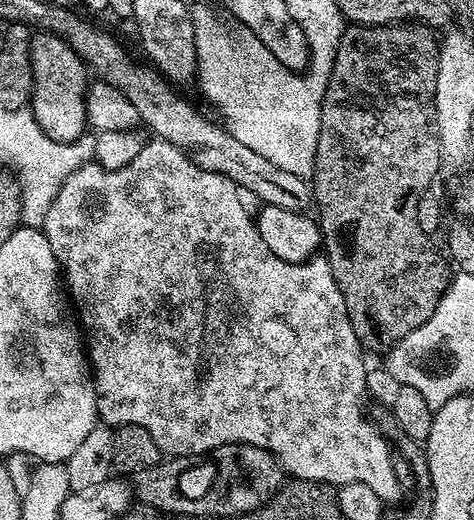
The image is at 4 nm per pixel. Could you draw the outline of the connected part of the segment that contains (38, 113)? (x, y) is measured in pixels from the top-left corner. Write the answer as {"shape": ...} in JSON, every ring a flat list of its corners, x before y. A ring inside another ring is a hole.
{"shape":[[33,31,31,37,31,69,33,70,33,98,31,110,37,127,60,143,70,143,86,134,85,94,87,68,67,45,67,41,49,31]]}

